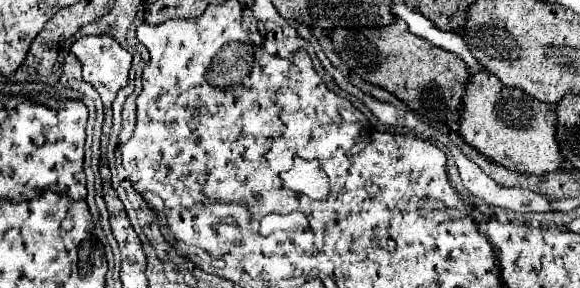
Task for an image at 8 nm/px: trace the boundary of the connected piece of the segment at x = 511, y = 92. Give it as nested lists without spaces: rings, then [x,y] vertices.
[[[487,70],[471,76],[467,94],[463,98],[463,116],[459,134],[469,146],[493,162],[511,168],[513,172],[545,174],[555,172],[563,164],[561,148],[555,140],[557,116],[555,108],[539,102],[517,88],[507,88],[497,76]]]

